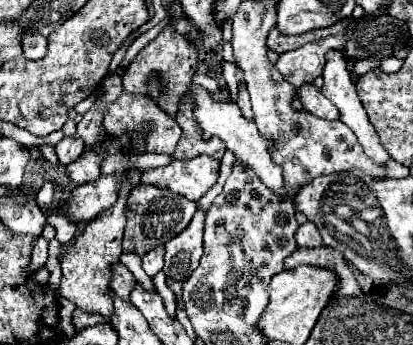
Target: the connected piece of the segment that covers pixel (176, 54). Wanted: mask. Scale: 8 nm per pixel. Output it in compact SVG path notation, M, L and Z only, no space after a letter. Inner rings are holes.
M169 24L129 64L129 68L127 68L125 76L123 76L123 88L131 90L133 94L143 96L143 86L145 86L145 80L147 80L147 74L151 74L151 70L157 70L159 74L163 74L163 78L167 78L167 82L173 84L173 86L167 86L167 102L163 102L163 110L167 114L175 116L177 108L179 108L179 102L175 102L175 98L179 98L179 94L191 84L191 78L197 72L197 60L199 60L197 44L191 42L185 34L177 34L173 30L173 26Z

